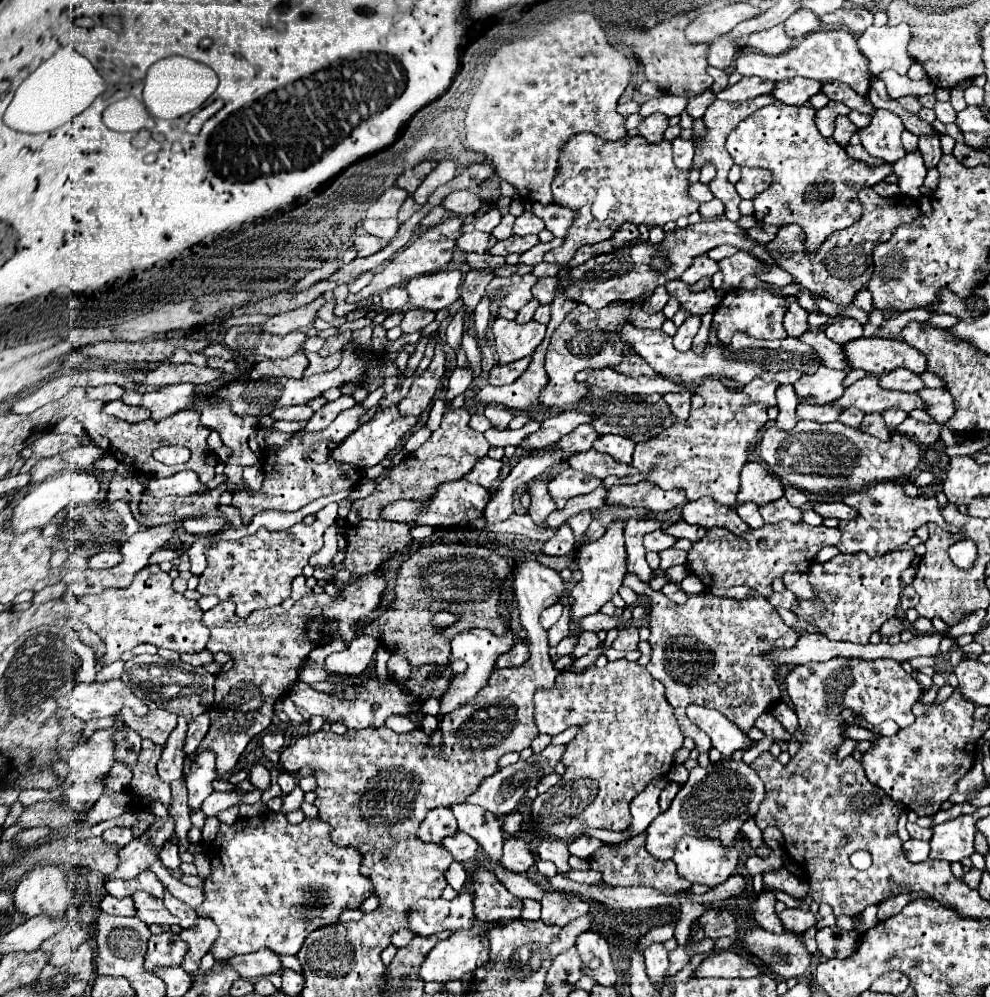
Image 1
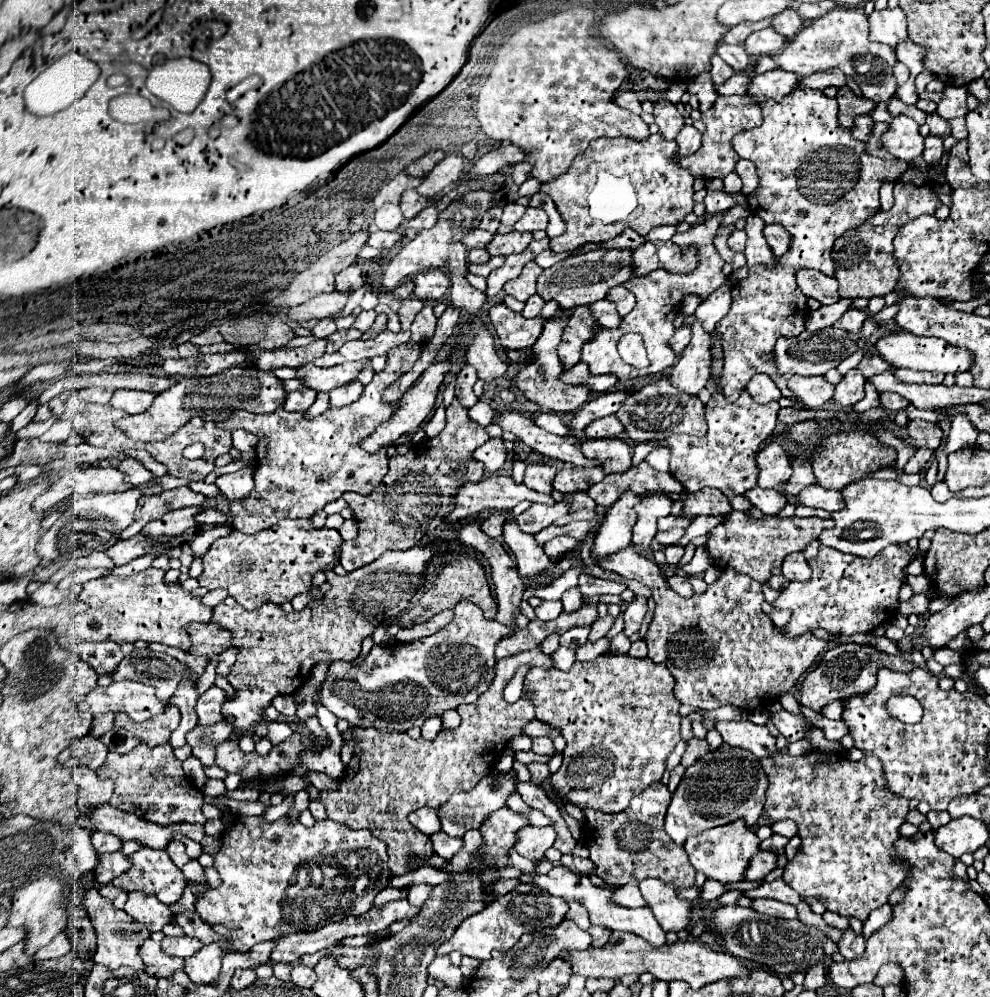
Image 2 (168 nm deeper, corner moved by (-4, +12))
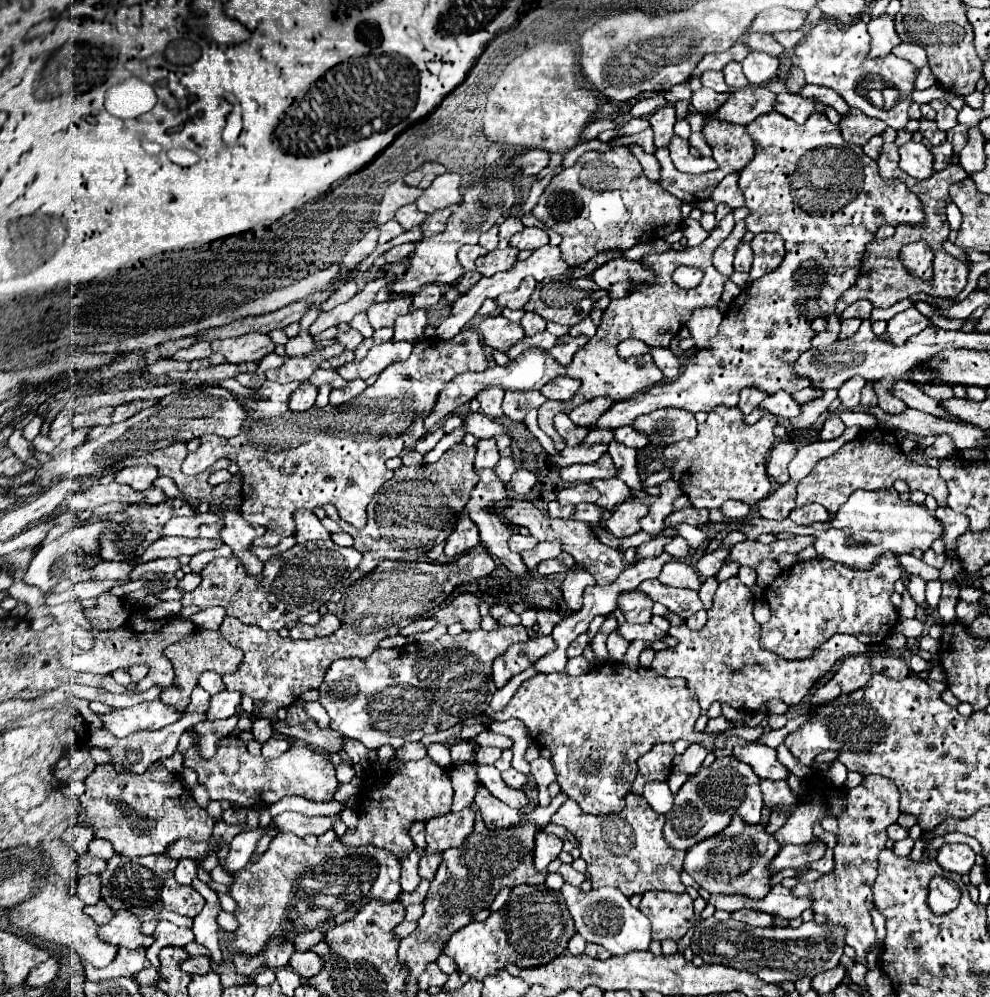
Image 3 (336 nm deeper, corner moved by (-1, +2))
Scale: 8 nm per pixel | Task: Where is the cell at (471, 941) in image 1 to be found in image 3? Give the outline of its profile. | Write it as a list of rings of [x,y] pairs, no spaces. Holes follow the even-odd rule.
[[[516,886],[508,902],[484,922],[470,922],[446,942],[444,952],[454,958],[458,970],[474,980],[496,974],[508,962],[518,968],[532,968],[552,962],[566,952],[568,940],[576,934],[572,916],[564,906],[564,898],[556,890],[540,890],[536,886]]]

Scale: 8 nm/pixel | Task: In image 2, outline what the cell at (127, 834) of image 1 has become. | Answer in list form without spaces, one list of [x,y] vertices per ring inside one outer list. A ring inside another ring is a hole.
[[[95,830],[93,836],[91,836],[91,840],[93,840],[93,846],[95,846],[95,850],[99,854],[115,852],[115,850],[119,850],[123,846],[123,840],[121,838],[117,838],[111,832],[101,832],[101,830]]]

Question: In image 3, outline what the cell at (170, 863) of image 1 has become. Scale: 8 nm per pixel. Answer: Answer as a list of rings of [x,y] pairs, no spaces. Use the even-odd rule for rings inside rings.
[[[180,860],[176,868],[176,880],[180,884],[190,884],[196,878],[196,862],[194,860]]]

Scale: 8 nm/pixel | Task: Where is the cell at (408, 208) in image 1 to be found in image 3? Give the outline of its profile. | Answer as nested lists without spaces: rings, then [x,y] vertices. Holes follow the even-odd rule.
[[[416,204],[402,206],[402,208],[396,212],[396,222],[400,222],[404,230],[410,230],[412,226],[422,224],[422,222],[424,222],[424,218],[426,218],[426,214],[424,214],[424,212],[420,212],[420,210],[416,208]]]

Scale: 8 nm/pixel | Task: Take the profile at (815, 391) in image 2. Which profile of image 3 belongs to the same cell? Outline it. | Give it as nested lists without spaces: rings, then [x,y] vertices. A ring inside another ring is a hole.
[[[776,392],[772,396],[768,396],[762,404],[760,404],[762,410],[770,412],[770,414],[776,414],[776,416],[784,416],[784,418],[794,418],[800,414],[800,406],[792,400],[790,394],[786,392]]]

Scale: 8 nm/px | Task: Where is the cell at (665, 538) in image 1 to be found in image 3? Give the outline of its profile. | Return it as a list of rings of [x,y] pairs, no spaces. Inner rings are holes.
[[[676,536],[676,538],[674,538],[674,540],[664,548],[664,552],[666,552],[666,554],[670,554],[672,558],[680,560],[680,558],[686,558],[686,556],[690,554],[690,546],[688,546],[688,542],[686,542],[684,538]]]

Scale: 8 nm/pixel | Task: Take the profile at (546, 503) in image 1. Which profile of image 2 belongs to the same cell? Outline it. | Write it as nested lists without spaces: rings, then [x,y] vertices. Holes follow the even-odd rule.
[[[529,464],[525,470],[525,480],[523,484],[535,492],[553,492],[553,478],[557,470],[553,466],[545,464]]]

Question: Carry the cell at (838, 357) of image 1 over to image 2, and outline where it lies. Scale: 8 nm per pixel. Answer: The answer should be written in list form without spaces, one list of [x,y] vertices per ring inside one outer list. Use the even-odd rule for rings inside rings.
[[[863,356],[857,368],[859,368],[859,372],[863,372],[865,378],[869,378],[873,374],[879,374],[883,370],[891,370],[891,366],[883,358],[879,358],[879,356]]]

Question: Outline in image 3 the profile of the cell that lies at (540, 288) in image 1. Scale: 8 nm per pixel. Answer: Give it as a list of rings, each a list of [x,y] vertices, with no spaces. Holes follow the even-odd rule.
[[[544,280],[536,284],[524,310],[540,314],[546,322],[574,326],[588,316],[600,296],[606,296],[606,292],[594,282],[590,288],[584,288],[576,280]]]

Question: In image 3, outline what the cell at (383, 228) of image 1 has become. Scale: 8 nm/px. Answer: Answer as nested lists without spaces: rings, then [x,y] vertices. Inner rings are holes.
[[[390,220],[390,222],[386,222],[386,224],[380,226],[380,240],[378,240],[378,242],[384,244],[384,242],[388,242],[388,240],[400,236],[402,232],[404,232],[404,228],[402,228],[400,224],[396,224],[394,220]]]

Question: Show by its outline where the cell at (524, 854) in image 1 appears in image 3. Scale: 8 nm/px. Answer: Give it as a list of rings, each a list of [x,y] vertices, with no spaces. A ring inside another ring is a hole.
[[[540,832],[536,836],[536,850],[534,850],[534,866],[538,870],[546,870],[548,864],[558,858],[558,854],[562,852],[562,838],[554,836],[554,834],[544,834]]]

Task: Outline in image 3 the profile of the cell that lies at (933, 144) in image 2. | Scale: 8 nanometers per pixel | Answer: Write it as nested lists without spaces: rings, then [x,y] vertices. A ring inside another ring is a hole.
[[[950,142],[930,148],[930,152],[934,154],[934,168],[936,170],[944,170],[944,166],[948,166],[952,162],[952,144]]]

